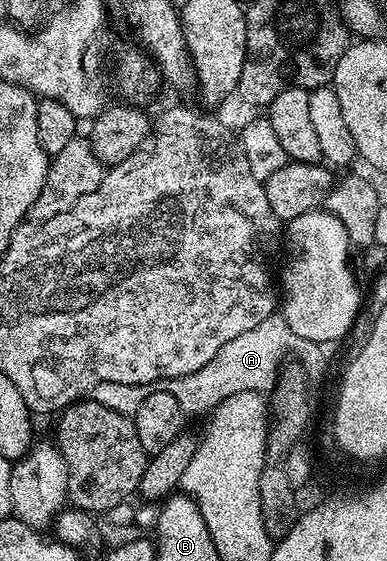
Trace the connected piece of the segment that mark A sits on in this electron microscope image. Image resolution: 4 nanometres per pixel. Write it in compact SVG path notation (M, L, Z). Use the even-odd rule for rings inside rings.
M283 313L271 314L250 332L234 336L234 340L226 343L214 356L214 360L210 360L210 364L202 364L198 372L167 379L166 389L170 392L170 396L174 396L174 400L178 400L178 408L182 408L185 416L192 414L208 416L216 406L236 392L275 390L276 379L280 377L281 369L285 365L284 357L296 345L298 345L297 336L294 332L290 332L290 324L286 324Z

